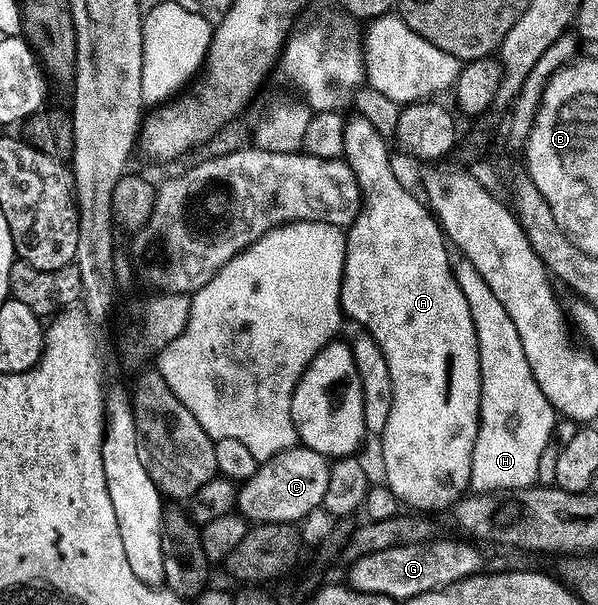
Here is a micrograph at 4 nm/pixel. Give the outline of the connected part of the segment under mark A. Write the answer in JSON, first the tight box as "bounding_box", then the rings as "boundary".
{"bounding_box":[341,116,481,514],"boundary":[[[349,116],[343,130],[343,150],[345,163],[351,166],[351,170],[357,179],[357,185],[361,187],[361,213],[353,219],[345,232],[345,265],[343,266],[343,278],[341,279],[341,310],[346,317],[349,316],[357,324],[362,324],[364,331],[383,350],[387,358],[387,370],[391,370],[391,390],[393,391],[393,405],[391,415],[387,418],[387,426],[379,433],[381,440],[381,464],[385,467],[383,482],[395,494],[406,509],[416,510],[421,514],[435,514],[440,508],[450,509],[462,496],[470,491],[471,485],[471,458],[477,431],[481,425],[481,374],[480,374],[480,352],[477,345],[475,322],[471,318],[471,310],[468,309],[467,299],[459,288],[456,280],[454,265],[449,264],[450,245],[447,237],[441,231],[436,216],[429,211],[426,201],[420,195],[412,196],[407,189],[401,185],[393,164],[389,161],[389,148],[385,145],[385,136],[365,116]]]}

